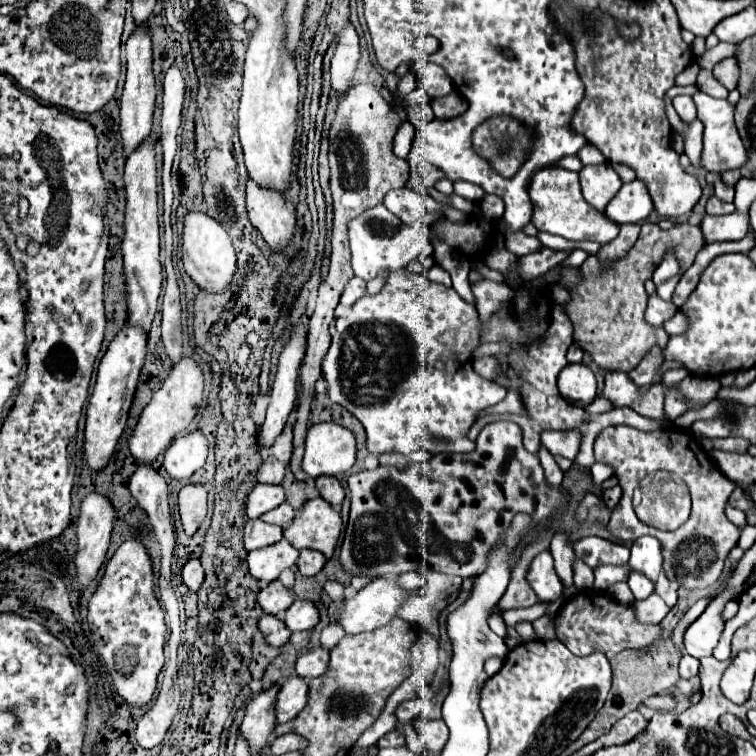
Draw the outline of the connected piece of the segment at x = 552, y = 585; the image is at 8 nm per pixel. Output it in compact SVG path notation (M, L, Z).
M542 551L532 559L530 569L526 573L526 581L536 593L538 601L544 601L544 603L558 599L564 593L564 585L552 565L550 551Z

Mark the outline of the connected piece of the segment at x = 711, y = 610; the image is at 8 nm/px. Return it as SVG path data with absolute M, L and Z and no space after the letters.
M740 589L724 591L724 593L716 595L712 599L712 603L706 607L706 611L688 627L688 631L684 633L684 647L686 647L688 655L692 655L696 659L712 655L712 651L718 645L718 639L724 631L724 619L722 619L724 605L738 593L740 593Z

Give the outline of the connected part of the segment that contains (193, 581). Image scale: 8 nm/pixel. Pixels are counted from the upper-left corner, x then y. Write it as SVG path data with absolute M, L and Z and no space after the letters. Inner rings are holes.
M192 559L182 567L182 581L190 591L198 591L200 589L200 585L204 581L204 569L202 569L198 559Z

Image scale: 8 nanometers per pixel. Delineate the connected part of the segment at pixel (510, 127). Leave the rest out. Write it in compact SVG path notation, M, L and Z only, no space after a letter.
M492 117L474 131L474 149L504 177L512 177L530 149L530 129L512 117Z

